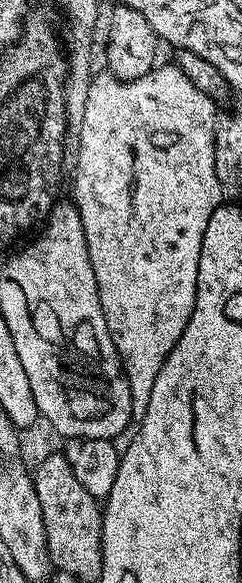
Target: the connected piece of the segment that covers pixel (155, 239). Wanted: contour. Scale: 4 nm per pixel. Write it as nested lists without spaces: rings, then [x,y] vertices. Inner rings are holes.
[[[158,64],[150,73],[134,81],[121,81],[108,71],[99,73],[89,82],[87,103],[83,107],[83,119],[79,126],[81,138],[77,141],[77,174],[73,177],[71,201],[77,206],[79,219],[83,223],[83,235],[87,239],[87,255],[91,259],[91,271],[95,271],[99,303],[107,319],[107,331],[115,343],[118,357],[121,358],[121,368],[125,370],[125,378],[131,387],[134,418],[139,419],[147,411],[147,403],[151,399],[151,387],[155,387],[155,375],[159,375],[163,363],[169,358],[169,352],[175,347],[175,343],[179,343],[193,314],[203,231],[207,231],[207,222],[223,203],[223,188],[215,171],[214,130],[218,117],[217,109],[213,106],[216,105],[214,98],[199,91],[199,87],[195,87],[191,79],[187,79],[187,75],[183,75],[183,71],[176,64]]]

